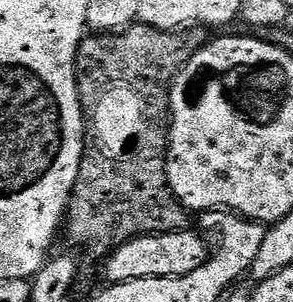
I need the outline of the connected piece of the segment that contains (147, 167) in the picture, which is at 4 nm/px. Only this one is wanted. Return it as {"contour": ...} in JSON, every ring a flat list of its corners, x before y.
{"contour":[[135,24,127,26,121,32,111,32,108,34,91,33,82,39,78,46,78,64,76,73,78,76,78,99,82,102,82,113,86,119,88,131,88,141,82,153,82,163,78,179,74,185,74,191,70,194,70,203,66,206,64,215,64,234,70,237,70,242,74,246,83,246,90,254,95,254,99,260,105,259,114,251,117,246,122,246,134,238,140,238,143,234,168,234,171,230,187,229,188,211,185,206,181,206,178,197,172,192,168,184,166,175,166,152,168,149,168,123,170,120,170,88,174,77,182,71,182,65,192,57,197,50,204,45,203,31,198,28,189,32,171,32,169,30,158,30,155,26,144,26]]}

